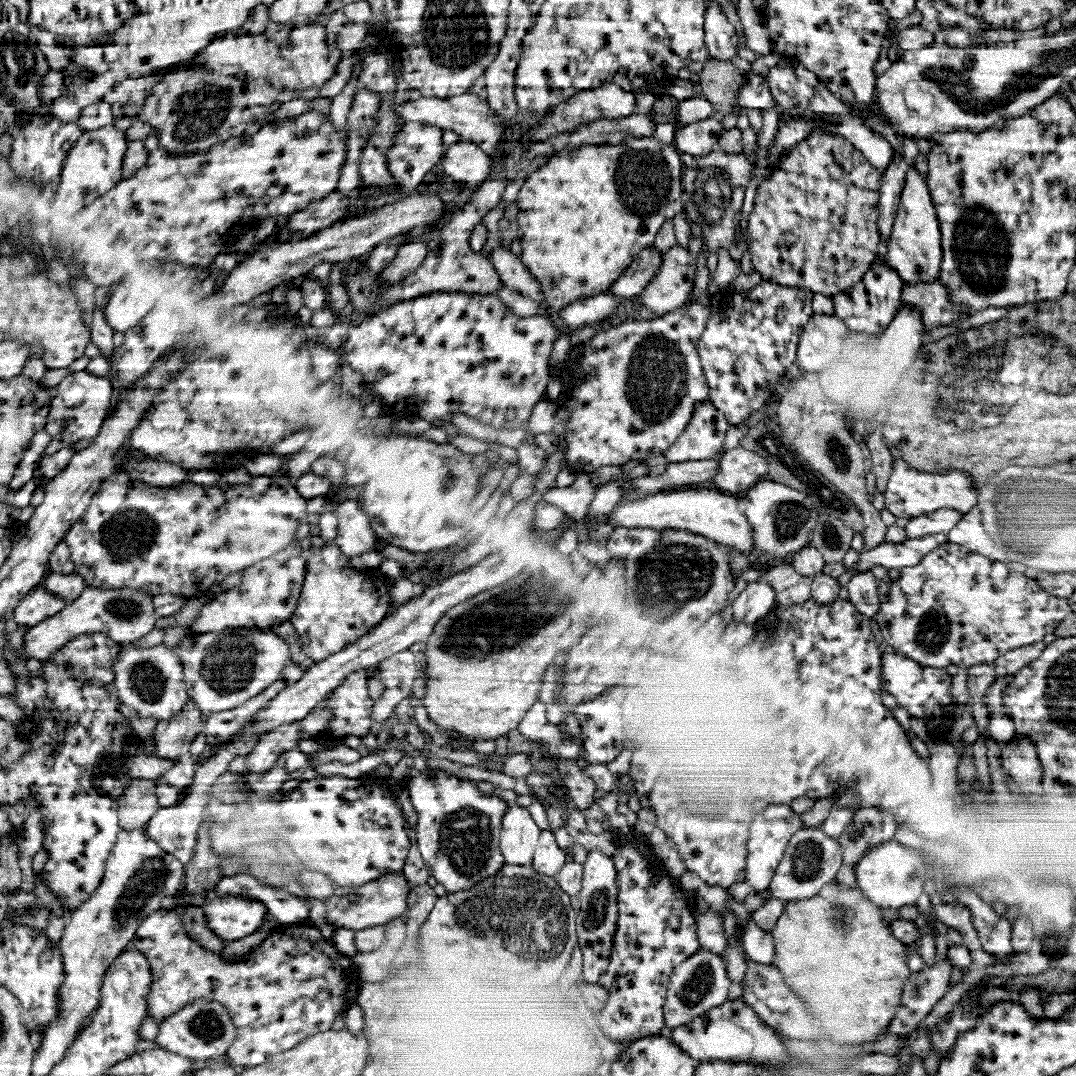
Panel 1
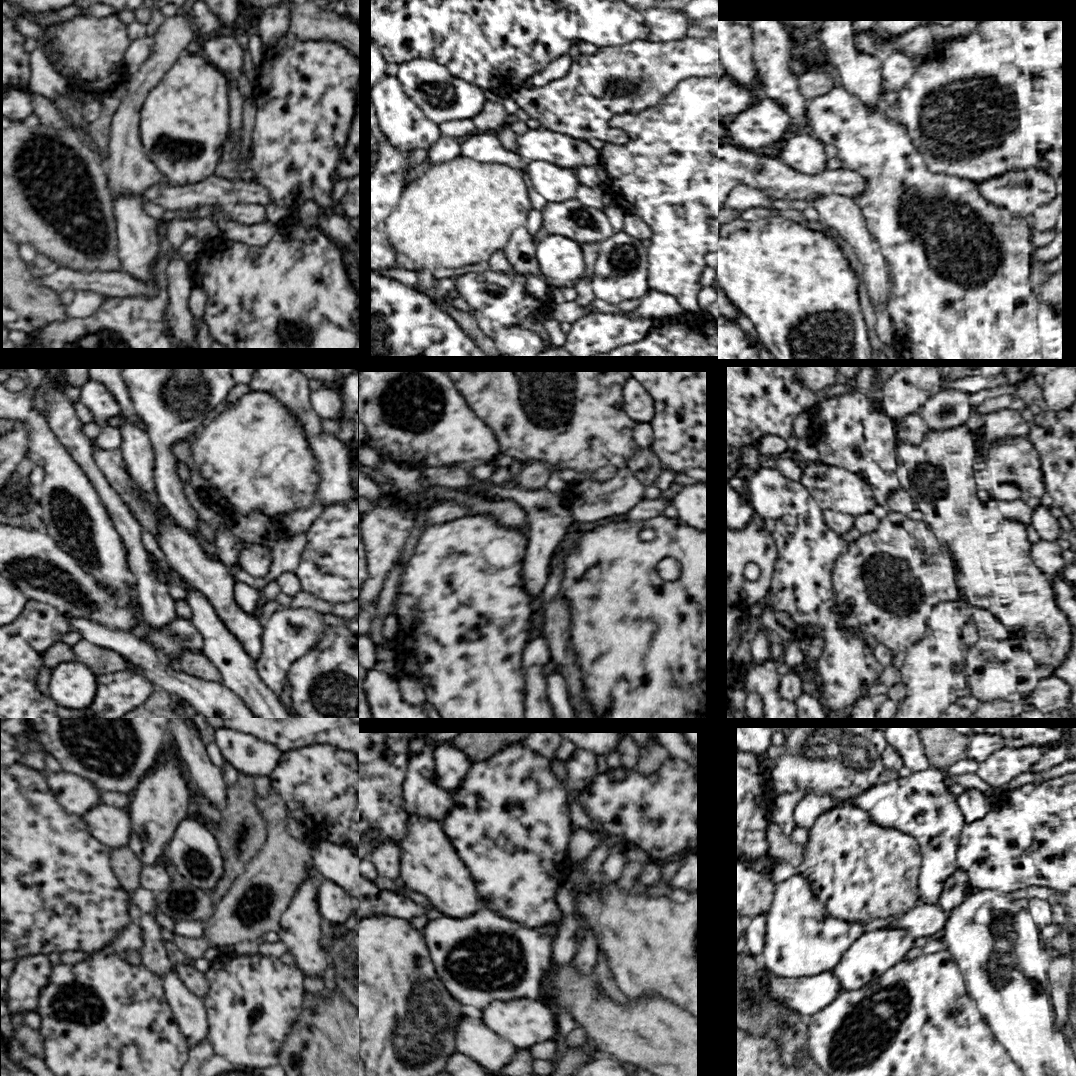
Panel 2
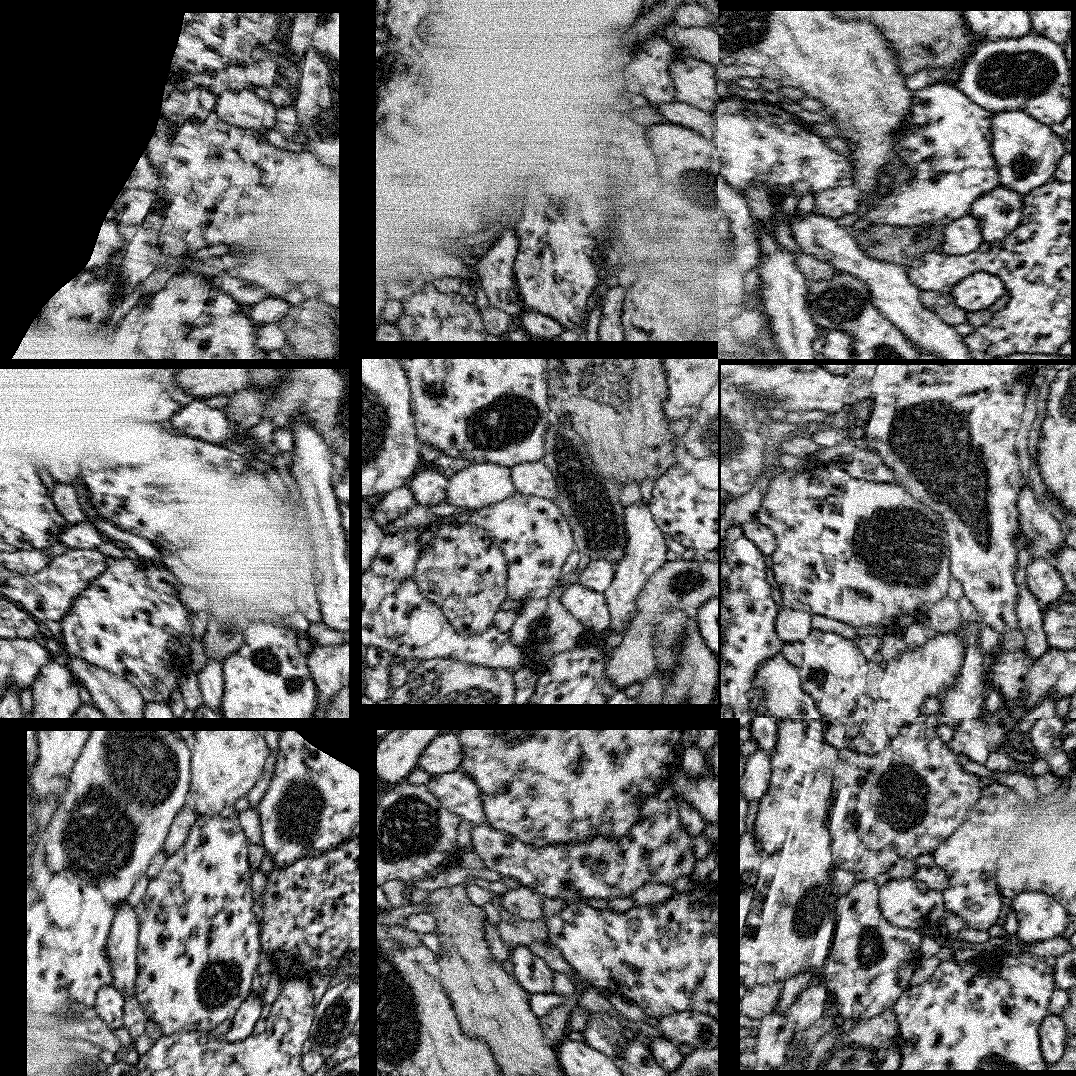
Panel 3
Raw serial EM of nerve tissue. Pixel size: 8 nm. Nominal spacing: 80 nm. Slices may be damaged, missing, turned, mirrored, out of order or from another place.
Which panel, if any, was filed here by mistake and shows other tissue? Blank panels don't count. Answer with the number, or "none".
none

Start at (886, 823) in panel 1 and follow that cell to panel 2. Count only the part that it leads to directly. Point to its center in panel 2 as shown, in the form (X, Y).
(584, 225)

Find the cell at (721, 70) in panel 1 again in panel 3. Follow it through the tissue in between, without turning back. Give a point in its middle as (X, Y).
(310, 322)

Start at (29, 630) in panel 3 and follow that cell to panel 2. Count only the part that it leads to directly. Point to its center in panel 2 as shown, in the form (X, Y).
(762, 124)

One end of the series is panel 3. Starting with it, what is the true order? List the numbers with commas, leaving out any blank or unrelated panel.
3, 2, 1

